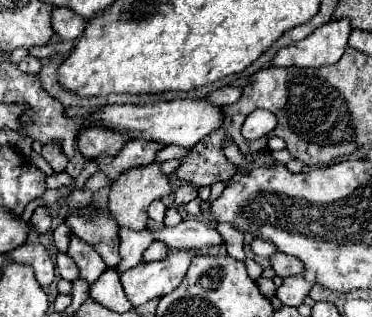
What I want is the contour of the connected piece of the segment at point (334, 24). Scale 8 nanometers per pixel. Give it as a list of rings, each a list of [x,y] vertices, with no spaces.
[[[349,19],[329,21],[305,39],[277,51],[271,65],[275,67],[323,67],[341,59],[351,33]]]

